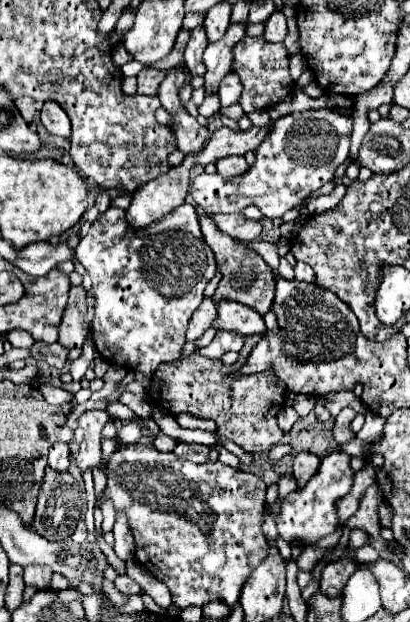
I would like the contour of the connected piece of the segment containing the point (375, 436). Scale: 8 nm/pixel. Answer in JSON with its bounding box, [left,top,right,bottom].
[356,411,385,443]

